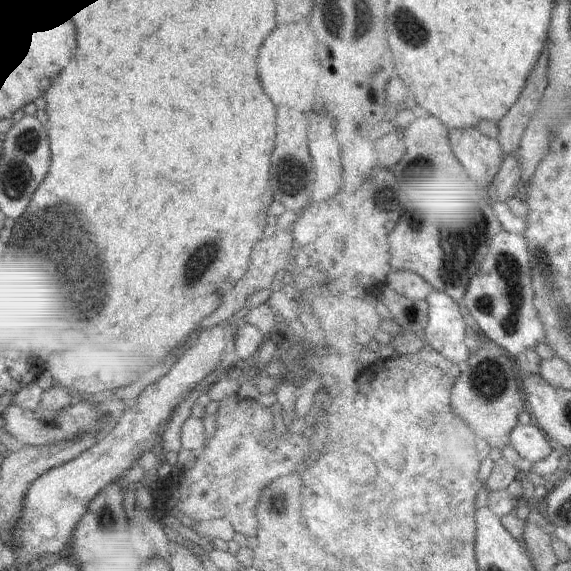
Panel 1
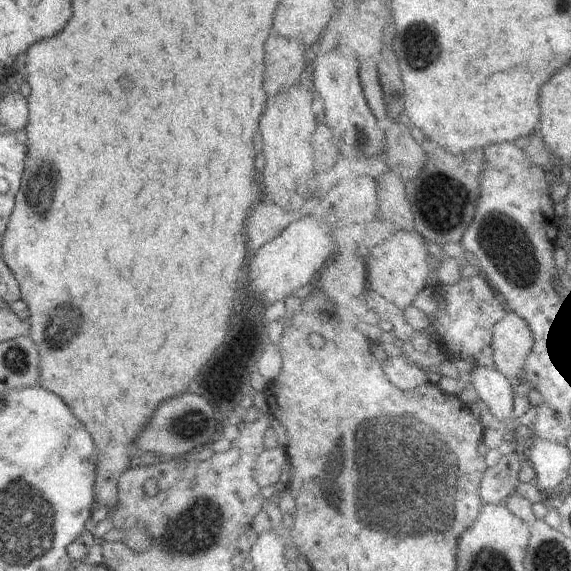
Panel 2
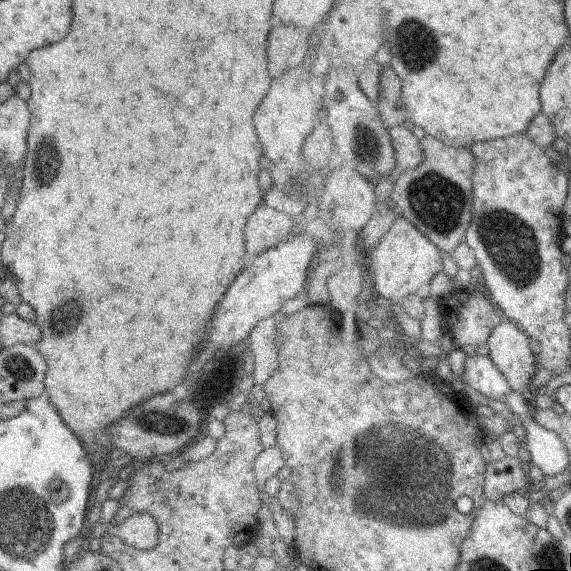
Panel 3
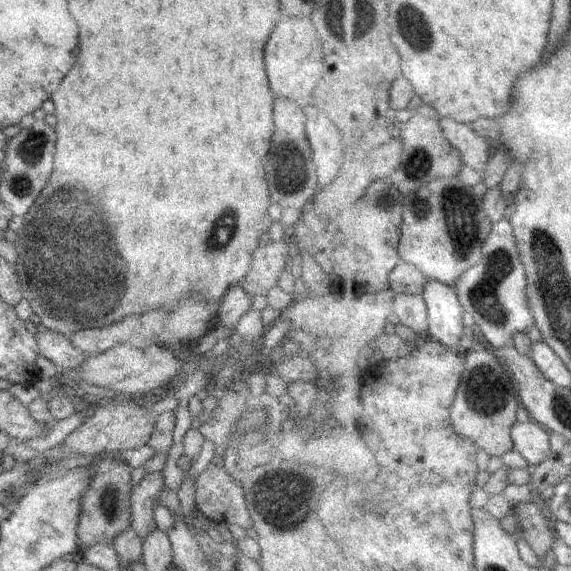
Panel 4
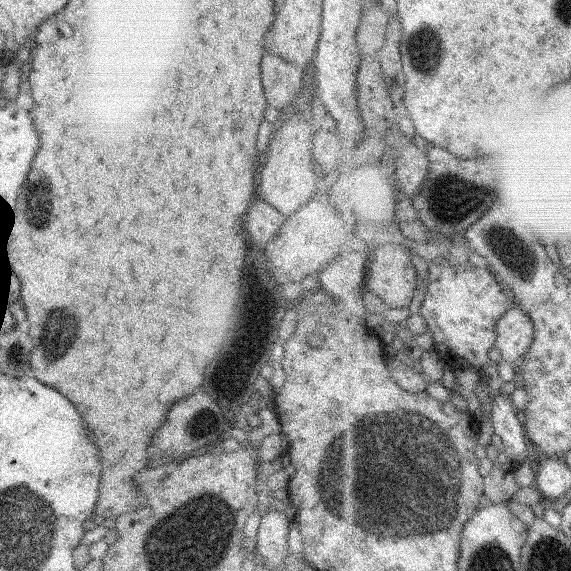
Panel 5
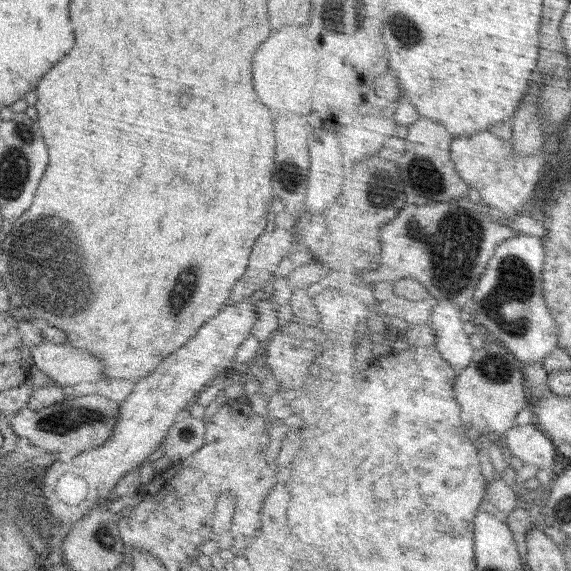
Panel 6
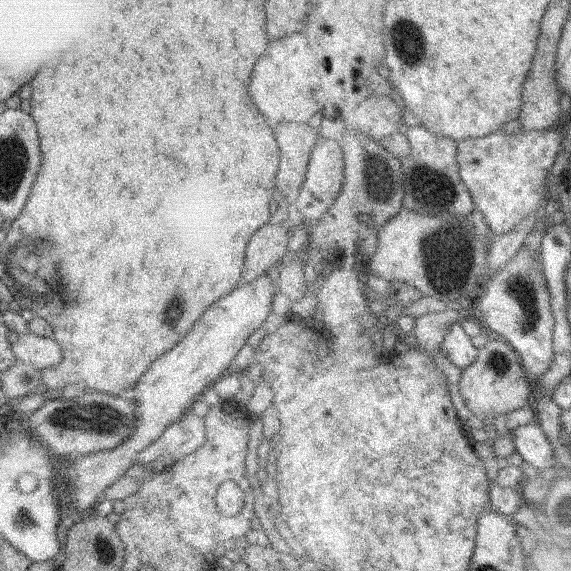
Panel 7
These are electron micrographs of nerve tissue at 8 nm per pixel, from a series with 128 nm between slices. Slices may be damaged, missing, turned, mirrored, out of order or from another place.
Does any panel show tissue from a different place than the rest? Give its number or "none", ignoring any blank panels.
none

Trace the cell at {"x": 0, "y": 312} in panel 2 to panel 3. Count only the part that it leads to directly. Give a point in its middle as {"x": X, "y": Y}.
{"x": 11, "y": 330}

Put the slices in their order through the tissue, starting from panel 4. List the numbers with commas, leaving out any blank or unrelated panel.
4, 1, 6, 7, 3, 2, 5

